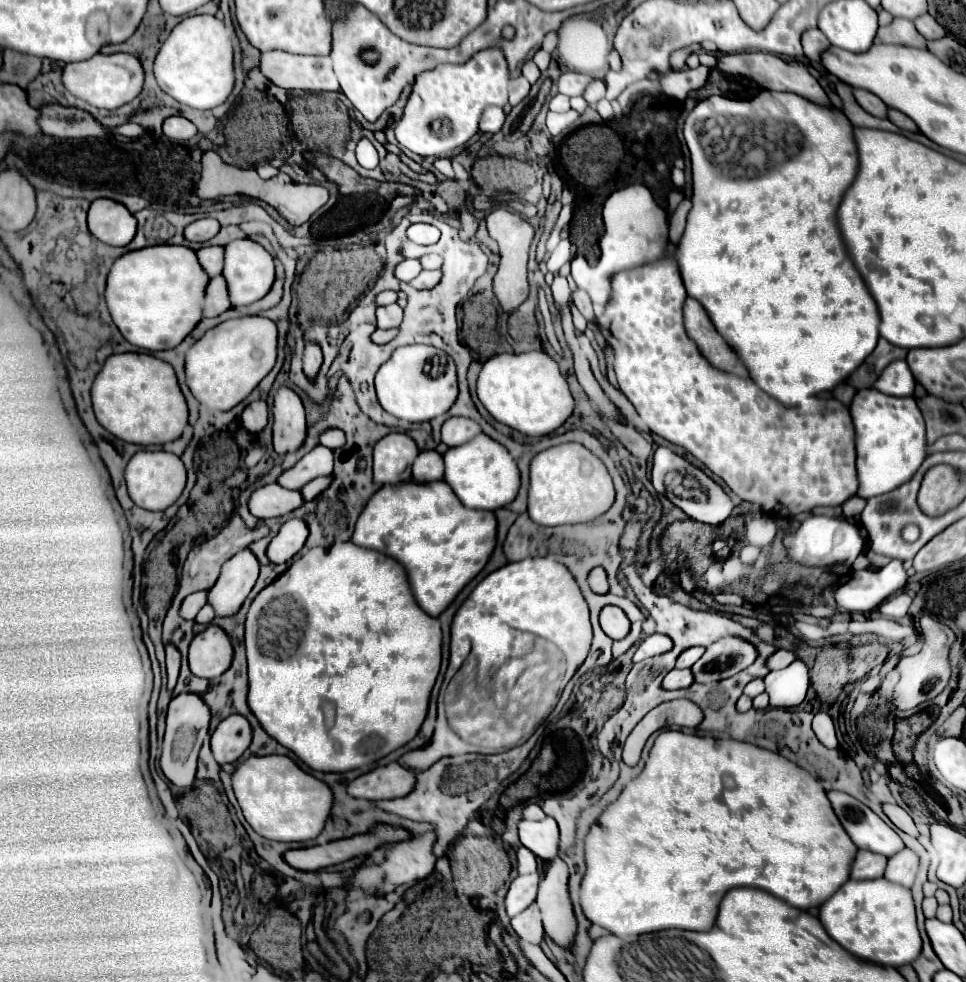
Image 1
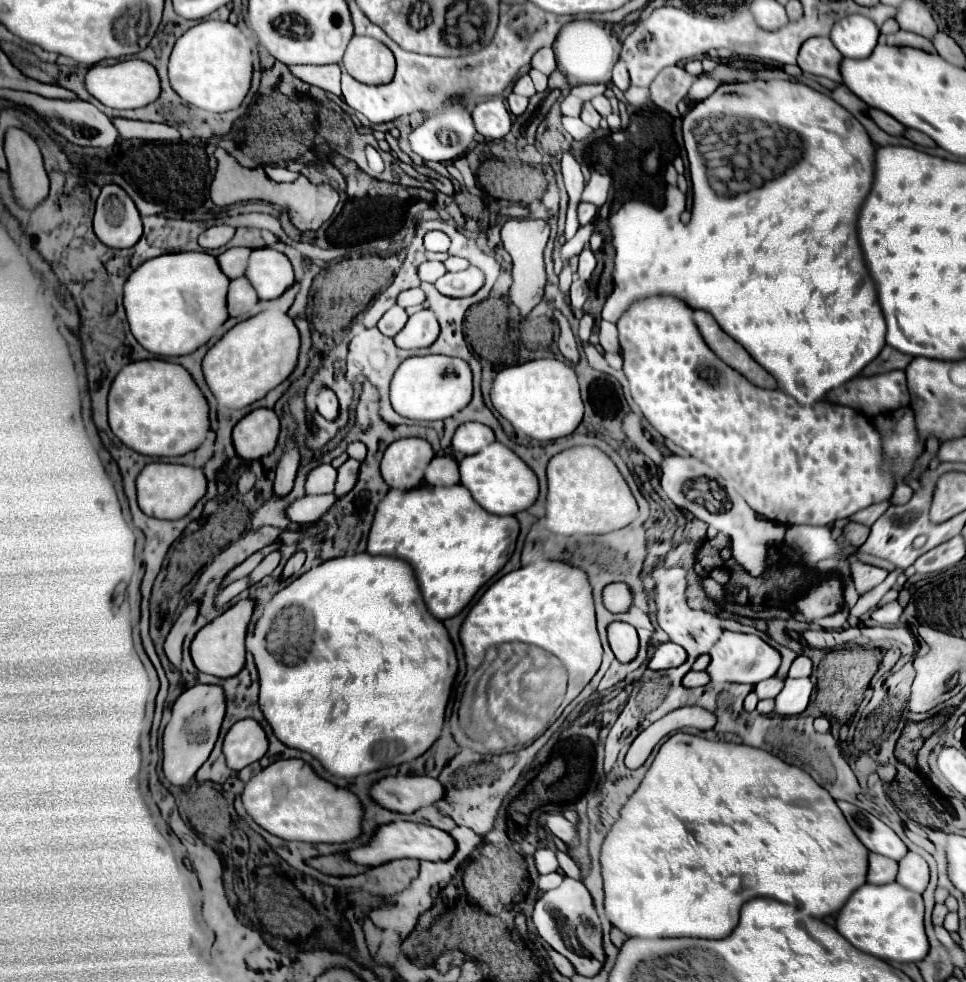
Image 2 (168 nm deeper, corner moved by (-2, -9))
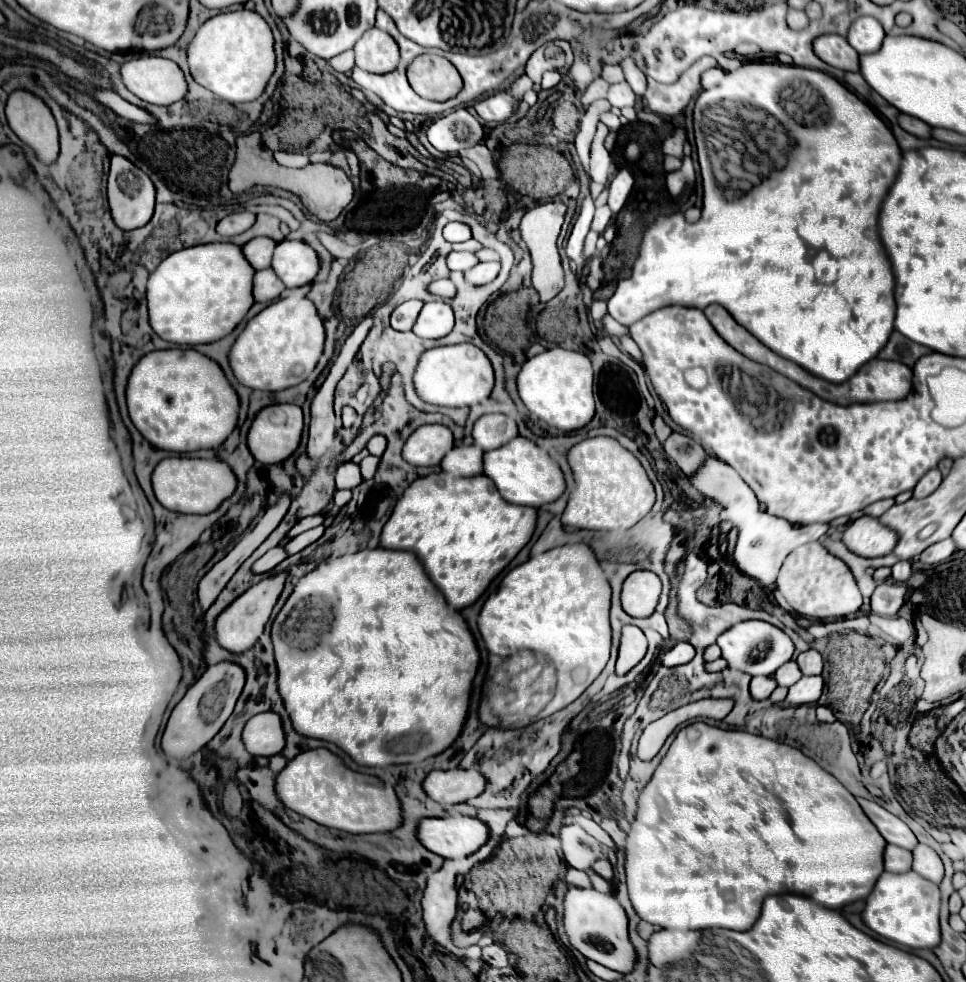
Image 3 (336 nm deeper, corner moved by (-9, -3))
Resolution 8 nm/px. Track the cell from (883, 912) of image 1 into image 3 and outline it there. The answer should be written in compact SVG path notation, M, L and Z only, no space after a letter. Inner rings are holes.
M909 870L905 874L883 872L869 894L861 920L879 936L907 948L935 948L941 942L939 932L939 888Z

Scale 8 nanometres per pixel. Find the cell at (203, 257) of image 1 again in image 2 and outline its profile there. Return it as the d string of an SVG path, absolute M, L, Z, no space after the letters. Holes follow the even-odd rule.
M230 248L224 254L218 256L218 264L222 268L222 272L234 280L238 276L244 276L246 272L246 264L248 264L248 256L250 256L252 248Z

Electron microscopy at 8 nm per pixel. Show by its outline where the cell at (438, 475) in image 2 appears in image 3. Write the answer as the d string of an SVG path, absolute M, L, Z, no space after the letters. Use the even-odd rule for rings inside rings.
M459 446L445 454L441 460L441 470L453 476L477 476L481 474L483 450L477 446Z

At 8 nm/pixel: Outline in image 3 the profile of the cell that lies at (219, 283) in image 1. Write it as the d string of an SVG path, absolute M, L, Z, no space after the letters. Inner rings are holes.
M257 270L253 276L253 300L255 302L271 302L275 300L285 286L281 286L279 278L273 274L273 270Z

